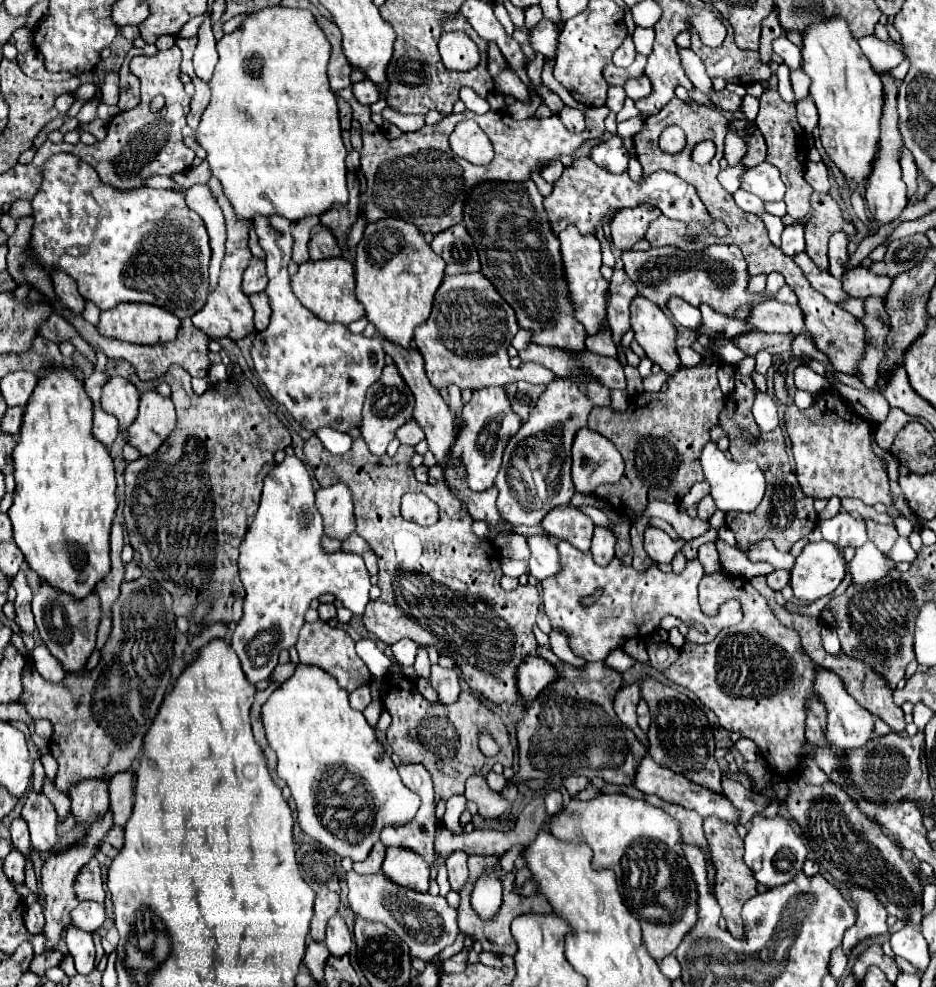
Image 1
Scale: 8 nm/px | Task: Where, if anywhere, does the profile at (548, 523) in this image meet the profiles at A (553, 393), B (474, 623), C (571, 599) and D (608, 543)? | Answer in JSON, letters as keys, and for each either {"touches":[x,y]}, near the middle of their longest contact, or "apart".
{"A":{"touches":[551,510]},"B":"apart","C":{"touches":[572,545]},"D":{"touches":[591,537]}}

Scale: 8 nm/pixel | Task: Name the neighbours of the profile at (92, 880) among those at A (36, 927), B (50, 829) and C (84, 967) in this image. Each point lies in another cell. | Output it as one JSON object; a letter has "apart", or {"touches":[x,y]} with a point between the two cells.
{"A":"apart","B":"apart","C":"apart"}

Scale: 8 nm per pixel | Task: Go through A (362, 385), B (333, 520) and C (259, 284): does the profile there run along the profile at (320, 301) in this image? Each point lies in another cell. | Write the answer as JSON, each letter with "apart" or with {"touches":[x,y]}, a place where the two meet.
{"A":{"touches":[308,308]},"B":"apart","C":"apart"}

